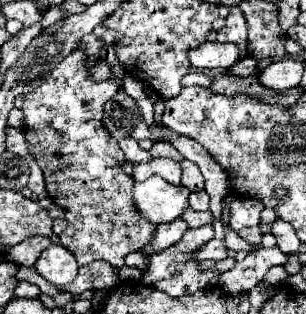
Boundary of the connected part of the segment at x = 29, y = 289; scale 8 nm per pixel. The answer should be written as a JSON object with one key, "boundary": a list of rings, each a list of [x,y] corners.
{"boundary":[[[20,280],[18,282],[18,286],[16,286],[16,298],[38,298],[38,294],[40,294],[40,290],[38,290],[38,286],[36,284],[32,284],[32,282],[26,282],[26,280]]]}

